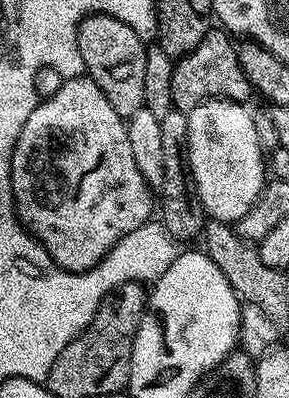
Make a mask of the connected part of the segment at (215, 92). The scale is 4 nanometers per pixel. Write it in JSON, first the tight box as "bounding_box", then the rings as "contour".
{"bounding_box":[172,29,252,113],"contour":[[[211,29],[204,41],[196,45],[196,49],[175,62],[172,73],[172,101],[175,111],[188,113],[196,105],[209,99],[231,99],[233,103],[245,104],[249,95],[252,95],[252,88],[238,60],[238,47],[225,30]]]}

